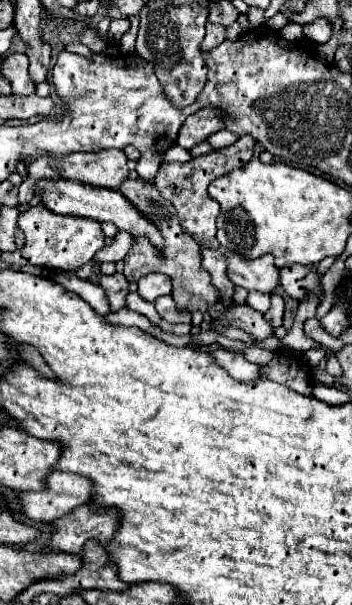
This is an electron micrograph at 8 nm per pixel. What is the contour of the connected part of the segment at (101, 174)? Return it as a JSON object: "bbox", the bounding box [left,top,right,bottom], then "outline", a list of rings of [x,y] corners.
{"bbox":[53,150,127,190],"outline":[[[123,150],[77,152],[53,162],[67,180],[79,180],[89,186],[117,190],[127,178],[127,156]]]}

